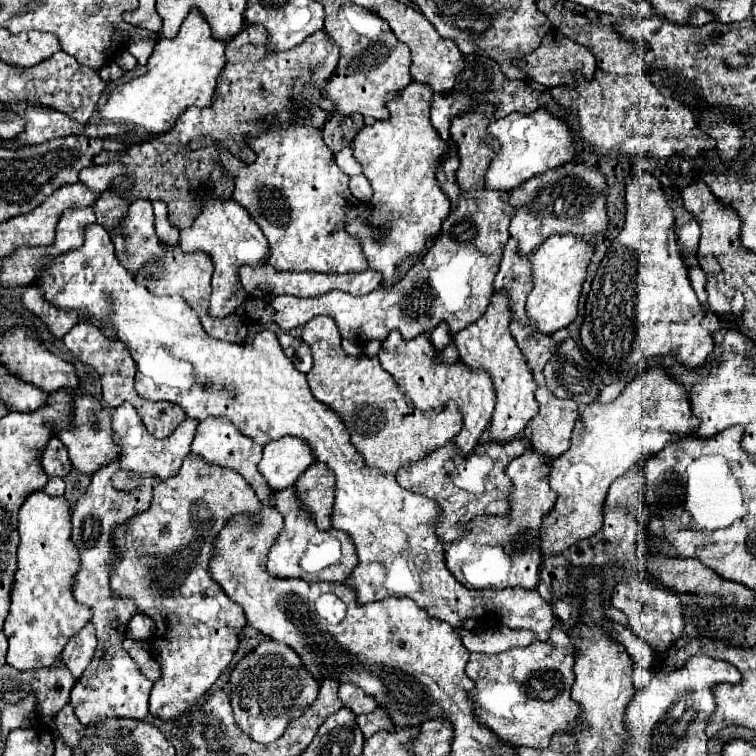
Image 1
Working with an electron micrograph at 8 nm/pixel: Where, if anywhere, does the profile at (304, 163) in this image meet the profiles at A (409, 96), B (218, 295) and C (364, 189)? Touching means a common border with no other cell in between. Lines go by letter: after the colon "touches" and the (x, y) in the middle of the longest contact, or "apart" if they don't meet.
A: touches (355, 238)
B: touches (257, 225)
C: touches (352, 193)

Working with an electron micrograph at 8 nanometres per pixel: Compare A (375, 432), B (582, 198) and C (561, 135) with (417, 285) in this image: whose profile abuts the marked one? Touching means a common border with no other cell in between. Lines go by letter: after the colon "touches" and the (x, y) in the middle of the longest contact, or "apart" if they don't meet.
A: touches (331, 319)
B: touches (511, 216)
C: touches (485, 172)

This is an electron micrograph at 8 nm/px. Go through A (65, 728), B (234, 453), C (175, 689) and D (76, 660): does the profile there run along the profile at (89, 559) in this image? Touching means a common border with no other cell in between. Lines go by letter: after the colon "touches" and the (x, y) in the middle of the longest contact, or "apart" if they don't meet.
A: touches (77, 717)
B: touches (193, 436)
C: touches (127, 521)
D: touches (94, 649)

